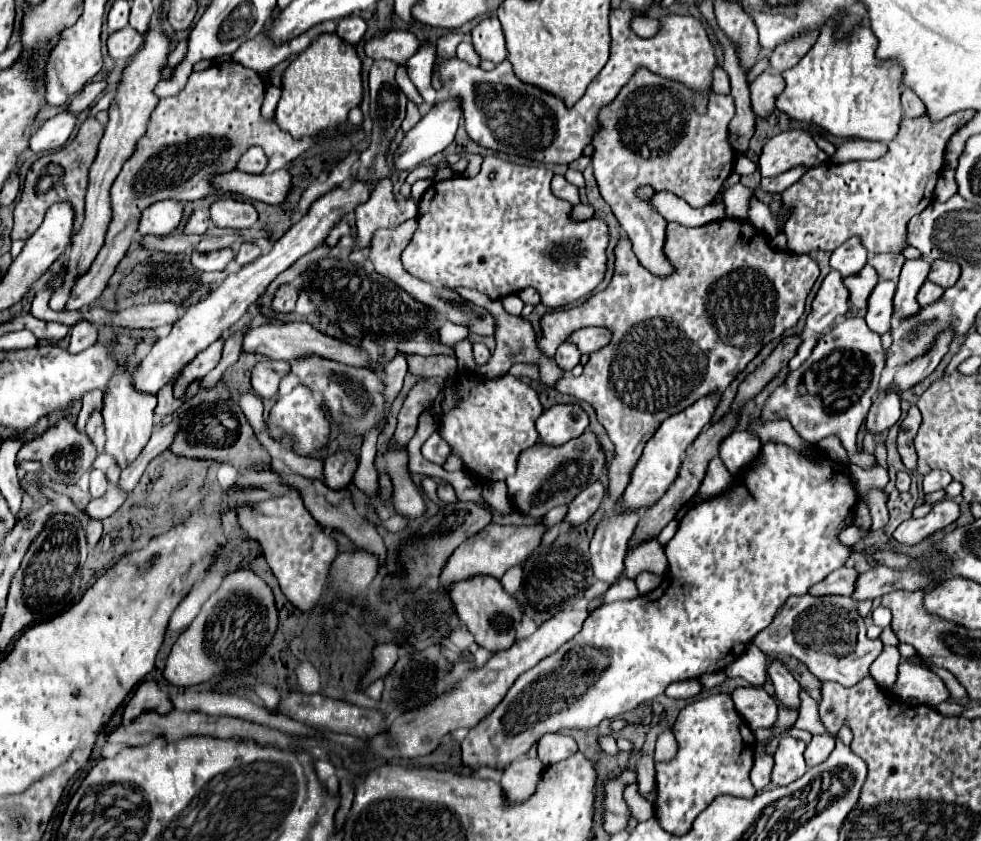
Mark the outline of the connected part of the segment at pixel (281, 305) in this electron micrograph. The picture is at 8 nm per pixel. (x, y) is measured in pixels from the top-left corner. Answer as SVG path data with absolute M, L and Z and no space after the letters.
M281 285L271 301L271 309L275 313L291 313L295 309L297 295L299 295L299 291L293 285Z

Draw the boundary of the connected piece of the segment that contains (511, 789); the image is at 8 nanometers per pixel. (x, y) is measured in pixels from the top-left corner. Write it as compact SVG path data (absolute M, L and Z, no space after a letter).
M517 759L513 761L501 779L501 787L505 791L505 795L509 797L509 801L525 801L529 795L535 793L537 781L541 777L543 771L543 763L539 759Z

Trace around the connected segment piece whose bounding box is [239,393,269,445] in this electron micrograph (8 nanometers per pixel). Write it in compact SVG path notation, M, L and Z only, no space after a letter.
M243 393L243 395L239 397L239 403L241 403L241 411L247 415L251 427L255 429L257 439L267 445L269 441L267 441L265 431L263 431L265 421L263 421L263 403L261 403L261 399L259 399L257 395L253 395L253 393Z

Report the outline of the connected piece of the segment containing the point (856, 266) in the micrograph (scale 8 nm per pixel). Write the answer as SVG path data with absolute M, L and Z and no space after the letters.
M859 237L847 239L831 253L831 267L839 271L843 277L859 273L867 263L867 249L859 241Z

